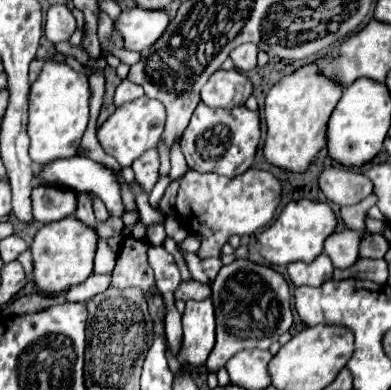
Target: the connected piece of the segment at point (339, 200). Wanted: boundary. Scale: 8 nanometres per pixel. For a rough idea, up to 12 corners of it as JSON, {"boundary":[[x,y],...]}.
{"boundary":[[326,167],[318,183],[336,207],[372,195],[366,175]]}

